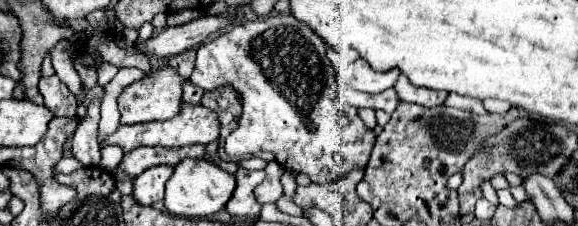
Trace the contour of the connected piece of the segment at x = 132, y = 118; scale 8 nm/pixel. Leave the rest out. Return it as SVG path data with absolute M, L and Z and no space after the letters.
M168 64L164 68L154 70L146 78L126 86L118 98L120 108L120 124L138 124L138 122L152 122L152 120L168 120L178 114L180 100L182 100L182 82L184 78L178 76Z

